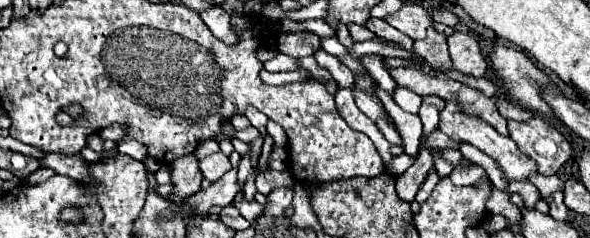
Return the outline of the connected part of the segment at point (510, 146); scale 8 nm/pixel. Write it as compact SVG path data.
M445 101L445 109L441 111L441 123L439 123L439 129L443 133L447 133L451 139L455 141L465 141L465 143L471 143L475 145L477 149L481 149L485 155L493 157L497 167L507 175L507 179L511 181L525 181L529 175L537 173L537 165L533 165L533 161L529 161L529 157L525 157L515 141L511 137L503 137L499 135L491 125L487 125L483 119L475 117L475 115L469 115L469 113L463 113L463 109L457 105L457 101Z

